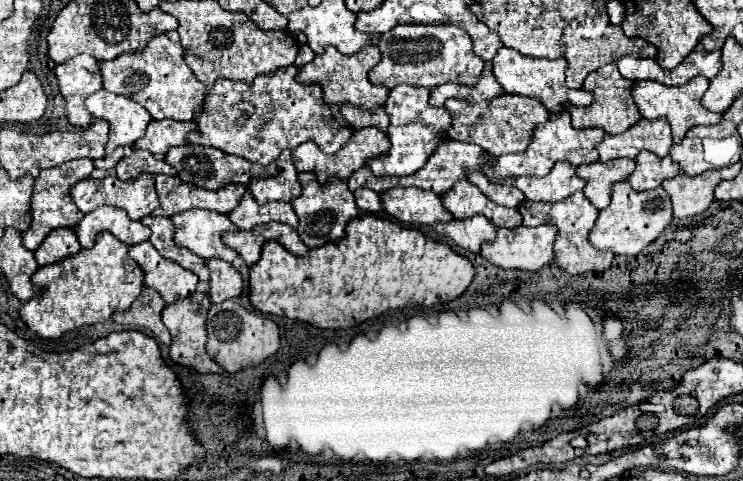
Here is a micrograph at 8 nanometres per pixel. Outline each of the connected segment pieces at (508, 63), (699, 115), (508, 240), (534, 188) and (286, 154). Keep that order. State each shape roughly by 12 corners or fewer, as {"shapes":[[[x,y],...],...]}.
{"shapes":[[[512,48],[496,52],[504,92],[542,98],[556,116],[594,94],[566,86],[564,58],[544,60]],[[654,80],[634,84],[644,118],[666,116],[674,142],[692,126],[720,122],[702,106],[710,80],[682,86]],[[552,224],[500,228],[482,256],[500,268],[554,260]],[[570,162],[548,176],[520,176],[514,186],[532,202],[562,202],[582,190]],[[292,152],[276,162],[278,176],[254,178],[248,186],[260,204],[290,202],[301,194]]]}

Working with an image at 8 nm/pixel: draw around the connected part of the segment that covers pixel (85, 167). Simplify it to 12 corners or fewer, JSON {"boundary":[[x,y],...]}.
{"boundary":[[90,158],[44,170],[34,184],[32,226],[22,232],[36,250],[56,228],[84,214],[70,188],[94,170]]}

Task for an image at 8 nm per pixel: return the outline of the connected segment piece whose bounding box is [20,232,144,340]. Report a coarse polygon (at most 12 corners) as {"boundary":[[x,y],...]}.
{"boundary":[[128,246],[94,248],[34,274],[20,308],[42,338],[110,320],[144,288]]}

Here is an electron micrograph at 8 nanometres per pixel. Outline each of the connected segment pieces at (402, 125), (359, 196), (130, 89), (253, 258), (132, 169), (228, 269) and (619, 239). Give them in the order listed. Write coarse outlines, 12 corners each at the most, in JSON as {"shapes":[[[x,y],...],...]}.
{"shapes":[[[392,88],[386,156],[376,176],[408,176],[448,136],[428,88]],[[370,188],[354,192],[360,210],[370,214],[382,212],[380,194]],[[166,34],[100,62],[106,90],[194,120],[206,86]],[[258,230],[222,236],[248,266],[260,260],[266,238]],[[128,150],[116,164],[120,180],[144,172],[176,176],[164,156]],[[208,260],[212,302],[238,298],[244,280],[232,264]],[[614,184],[592,246],[636,256],[672,222],[662,186]]]}

